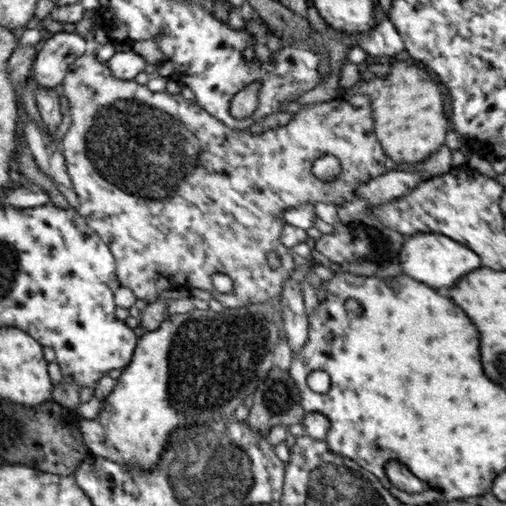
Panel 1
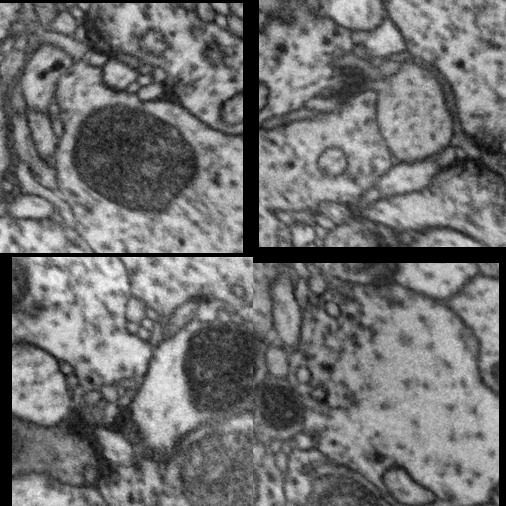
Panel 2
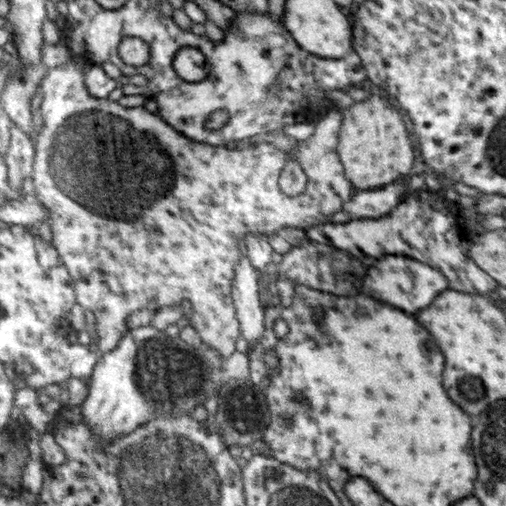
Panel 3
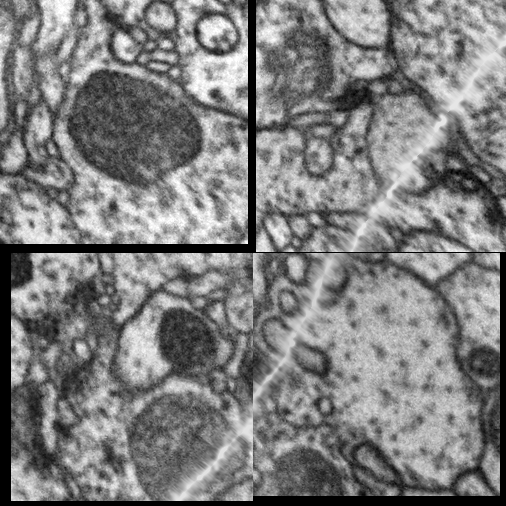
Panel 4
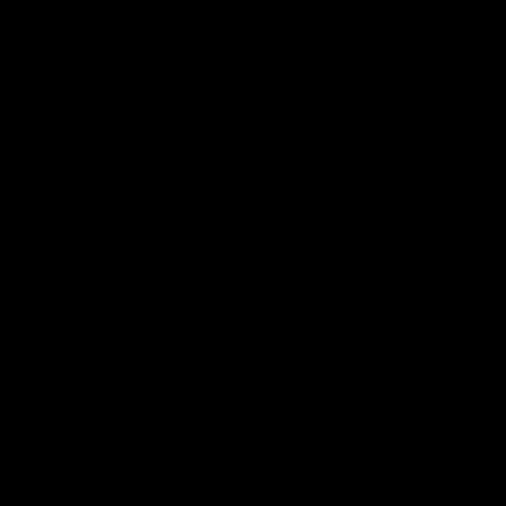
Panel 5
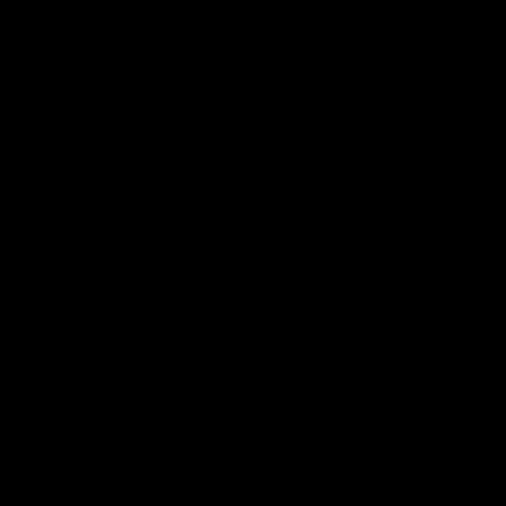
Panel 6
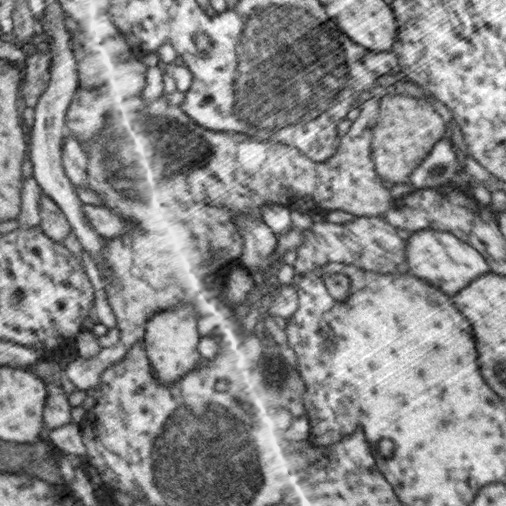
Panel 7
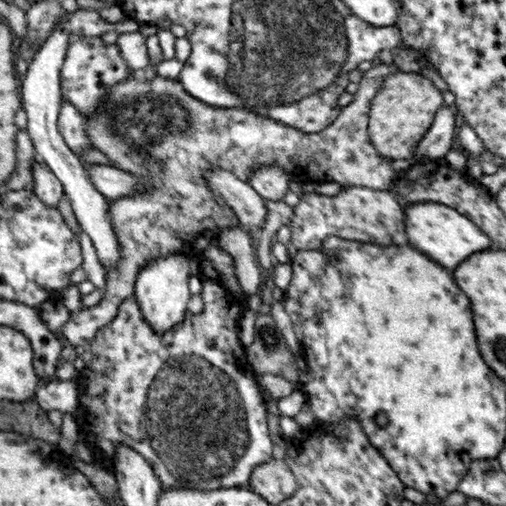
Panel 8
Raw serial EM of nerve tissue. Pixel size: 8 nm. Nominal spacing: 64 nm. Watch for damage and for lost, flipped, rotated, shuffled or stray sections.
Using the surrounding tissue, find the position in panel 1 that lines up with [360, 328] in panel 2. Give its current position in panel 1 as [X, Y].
[362, 316]

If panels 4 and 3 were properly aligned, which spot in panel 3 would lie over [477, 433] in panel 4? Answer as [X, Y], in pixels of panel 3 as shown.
[468, 459]

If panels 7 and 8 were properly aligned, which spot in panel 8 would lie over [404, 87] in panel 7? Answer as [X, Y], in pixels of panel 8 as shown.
[402, 60]

